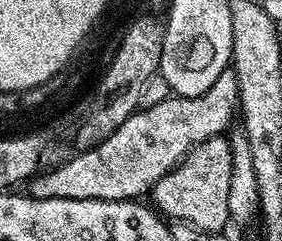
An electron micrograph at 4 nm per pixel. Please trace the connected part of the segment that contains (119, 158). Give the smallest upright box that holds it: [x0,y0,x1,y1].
[28,68,239,201]

